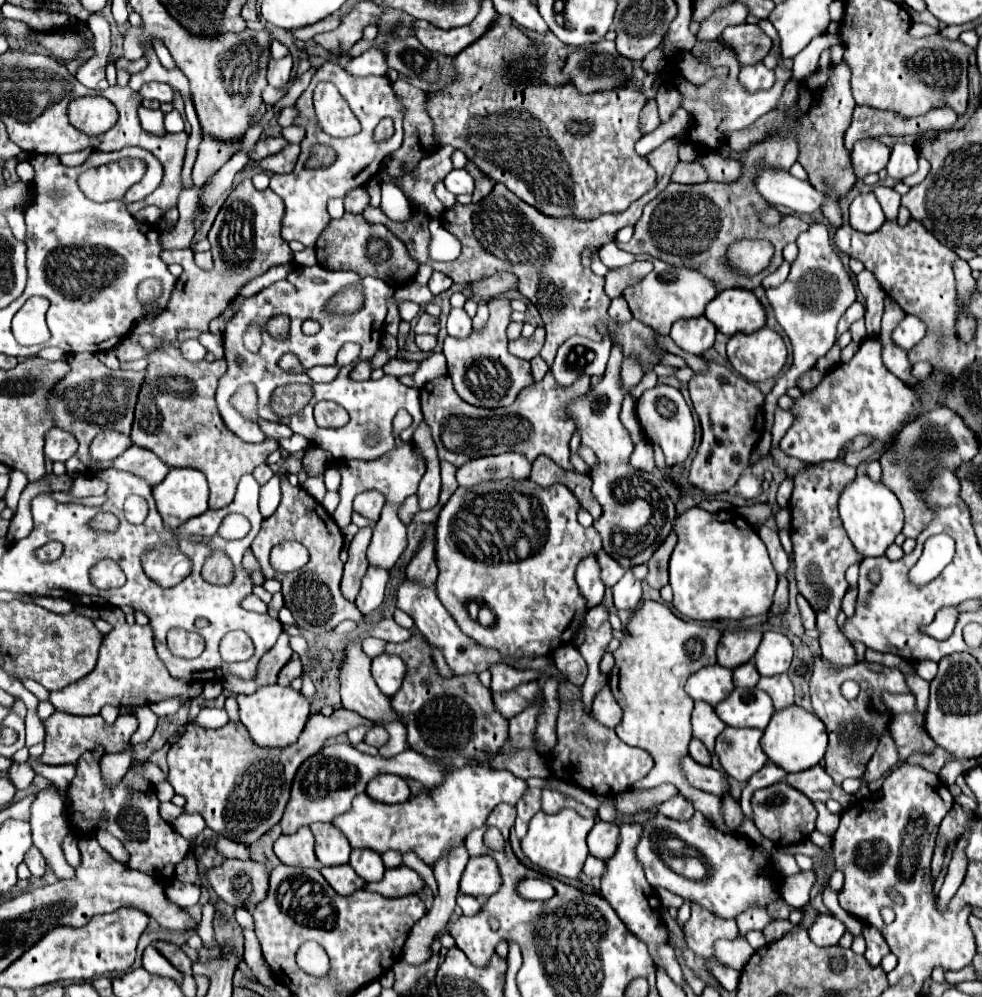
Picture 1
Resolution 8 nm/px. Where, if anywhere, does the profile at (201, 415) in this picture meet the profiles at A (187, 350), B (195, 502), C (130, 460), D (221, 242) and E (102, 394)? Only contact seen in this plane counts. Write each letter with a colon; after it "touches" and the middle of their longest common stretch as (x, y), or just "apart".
A: touches (188, 359)
B: touches (204, 476)
C: touches (153, 453)
D: touches (166, 340)
E: touches (136, 401)

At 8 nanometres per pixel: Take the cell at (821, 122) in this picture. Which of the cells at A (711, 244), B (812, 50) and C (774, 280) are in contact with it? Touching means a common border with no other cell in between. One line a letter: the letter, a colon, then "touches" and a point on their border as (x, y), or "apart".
A: touches (795, 141)
B: touches (809, 75)
C: apart

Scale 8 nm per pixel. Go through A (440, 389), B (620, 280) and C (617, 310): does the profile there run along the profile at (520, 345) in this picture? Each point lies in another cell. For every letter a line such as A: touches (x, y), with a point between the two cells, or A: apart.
A: apart
B: apart
C: apart

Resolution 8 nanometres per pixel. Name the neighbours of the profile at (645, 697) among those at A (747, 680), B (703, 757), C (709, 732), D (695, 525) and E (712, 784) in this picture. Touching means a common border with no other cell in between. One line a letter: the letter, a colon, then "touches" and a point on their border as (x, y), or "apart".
A: apart
B: touches (688, 745)
C: touches (690, 720)
D: touches (684, 617)
E: touches (690, 781)

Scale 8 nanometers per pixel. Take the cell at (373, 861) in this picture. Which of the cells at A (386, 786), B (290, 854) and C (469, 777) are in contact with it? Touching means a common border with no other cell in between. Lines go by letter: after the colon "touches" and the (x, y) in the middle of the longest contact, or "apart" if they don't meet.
A: apart
B: apart
C: touches (367, 849)

